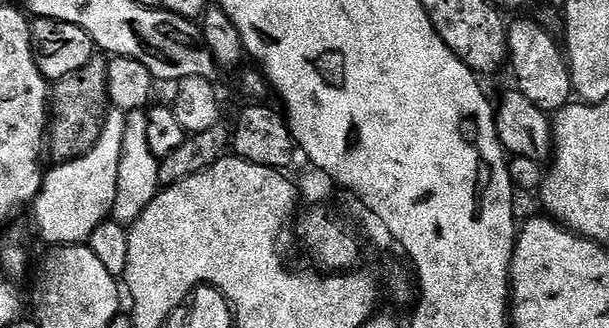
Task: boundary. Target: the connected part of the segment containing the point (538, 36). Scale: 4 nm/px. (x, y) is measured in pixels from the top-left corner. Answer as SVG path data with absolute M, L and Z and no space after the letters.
M518 16L515 22L509 23L506 31L506 48L508 51L509 69L514 69L514 78L516 81L516 89L522 93L528 100L532 100L532 104L536 104L540 109L547 112L557 112L567 105L572 98L572 87L570 84L570 64L566 60L563 47L560 45L553 33L547 30L541 22L533 17L522 18L526 16Z

